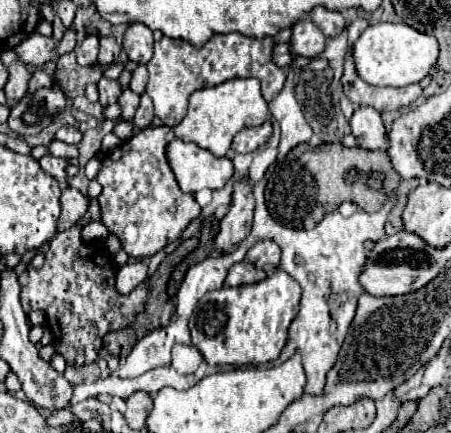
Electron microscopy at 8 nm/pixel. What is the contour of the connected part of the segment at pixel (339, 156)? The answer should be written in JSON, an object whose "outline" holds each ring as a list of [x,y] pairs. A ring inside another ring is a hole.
{"outline":[[[299,144],[287,154],[287,158],[283,162],[275,164],[273,176],[267,182],[265,200],[267,200],[269,214],[279,224],[283,224],[287,228],[309,230],[309,228],[317,226],[325,218],[325,214],[333,212],[339,204],[343,204],[347,200],[355,202],[365,212],[377,212],[389,200],[389,196],[395,192],[399,182],[401,182],[401,176],[393,170],[391,160],[385,152],[371,152],[371,150],[363,150],[363,148],[345,148],[341,144],[321,144],[315,148],[311,148],[309,144]]]}

